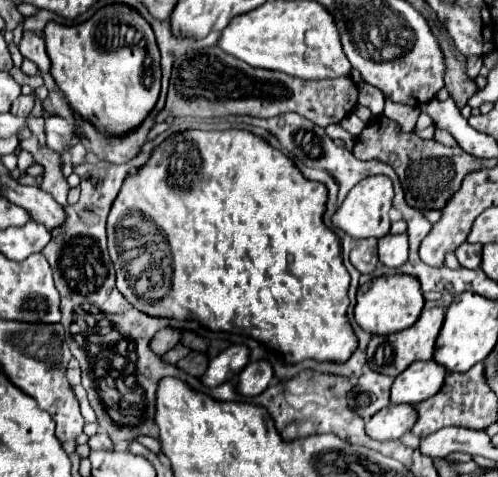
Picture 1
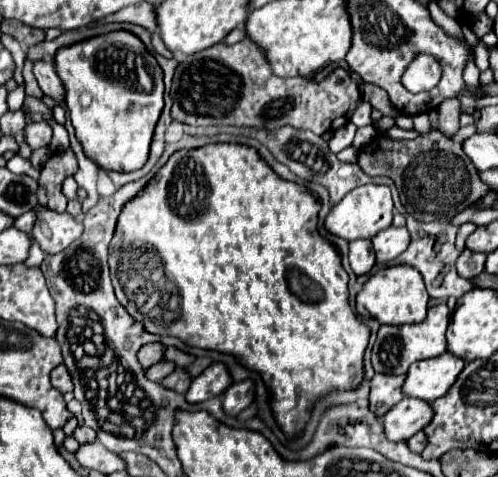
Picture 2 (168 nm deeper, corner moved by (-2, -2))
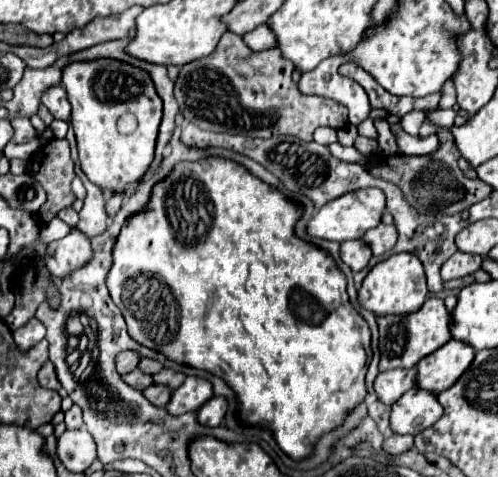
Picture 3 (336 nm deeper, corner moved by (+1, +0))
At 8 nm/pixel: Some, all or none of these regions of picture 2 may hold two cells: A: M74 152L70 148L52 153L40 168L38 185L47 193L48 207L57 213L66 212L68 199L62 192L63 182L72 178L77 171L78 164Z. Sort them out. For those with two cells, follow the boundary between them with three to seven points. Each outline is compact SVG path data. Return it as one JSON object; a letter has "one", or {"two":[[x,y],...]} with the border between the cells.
{"A":"one"}

